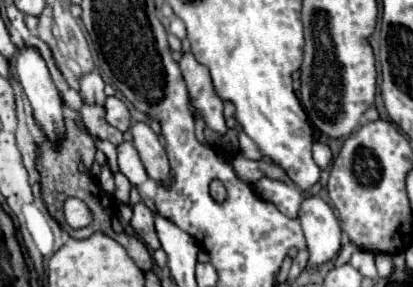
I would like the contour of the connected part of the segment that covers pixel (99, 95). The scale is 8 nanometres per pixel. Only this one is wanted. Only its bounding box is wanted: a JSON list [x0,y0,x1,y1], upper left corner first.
[80,71,106,105]

